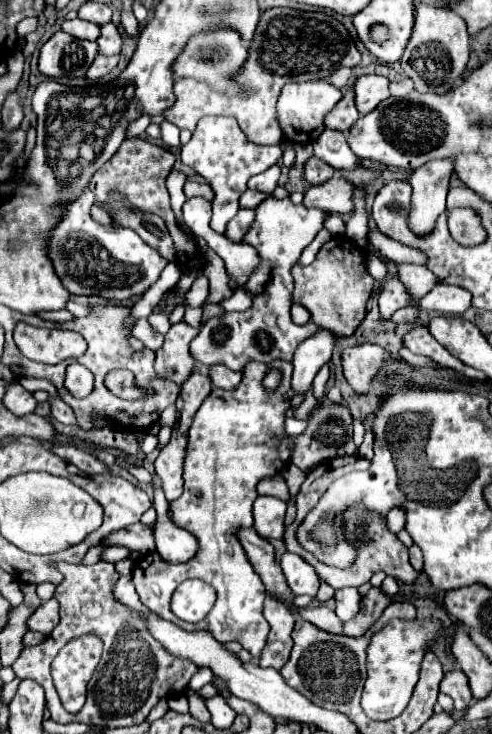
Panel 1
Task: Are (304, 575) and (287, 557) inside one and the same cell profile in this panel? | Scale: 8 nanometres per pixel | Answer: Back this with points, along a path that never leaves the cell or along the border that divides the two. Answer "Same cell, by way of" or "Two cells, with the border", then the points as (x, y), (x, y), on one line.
Same cell, by way of (302, 568)

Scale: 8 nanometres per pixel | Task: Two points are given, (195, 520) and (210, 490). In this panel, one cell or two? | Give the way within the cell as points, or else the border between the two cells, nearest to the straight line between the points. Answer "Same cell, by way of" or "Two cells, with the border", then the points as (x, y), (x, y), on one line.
Same cell, by way of (207, 506)

